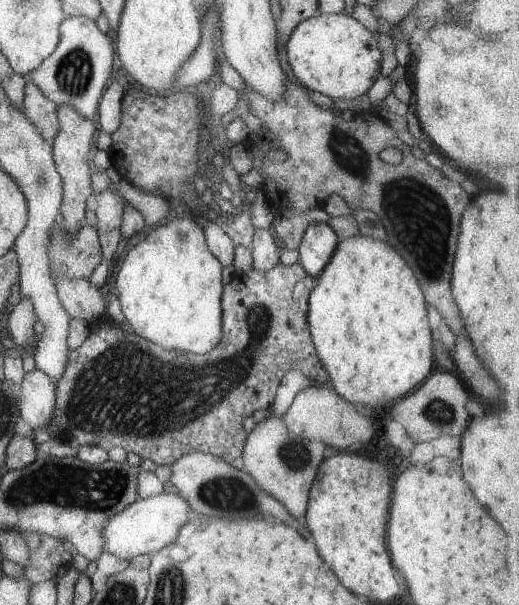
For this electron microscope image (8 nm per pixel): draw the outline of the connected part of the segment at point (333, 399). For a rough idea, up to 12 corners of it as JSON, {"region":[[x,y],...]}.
{"region":[[310,384],[279,419],[347,451],[374,432],[333,388]]}

